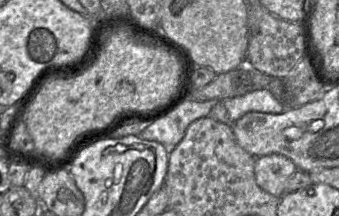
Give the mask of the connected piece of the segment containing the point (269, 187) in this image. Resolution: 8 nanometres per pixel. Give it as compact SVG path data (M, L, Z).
M280 154L257 157L254 166L257 185L278 198L286 193L286 182L297 170L292 160Z

